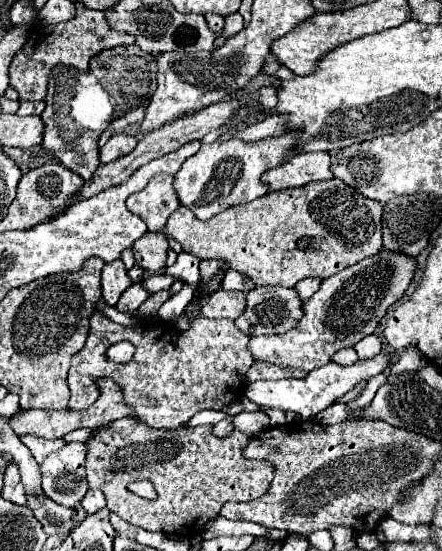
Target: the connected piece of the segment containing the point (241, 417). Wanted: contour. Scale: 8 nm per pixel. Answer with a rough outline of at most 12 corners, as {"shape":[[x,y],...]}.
{"shape":[[261,411],[239,413],[233,427],[257,435],[269,427],[269,417]]}

